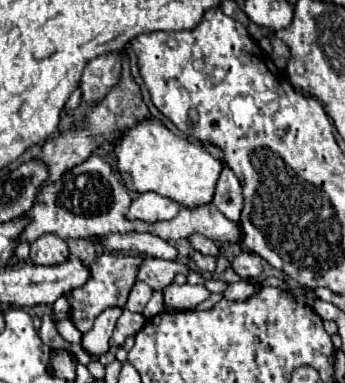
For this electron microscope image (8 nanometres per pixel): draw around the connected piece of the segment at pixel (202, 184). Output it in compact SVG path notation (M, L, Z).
M147 117L137 127L127 129L121 139L113 143L113 147L119 173L127 189L133 189L137 193L159 193L161 197L175 201L183 209L197 209L213 201L223 163L201 145L193 145L187 139L173 135L157 119Z

